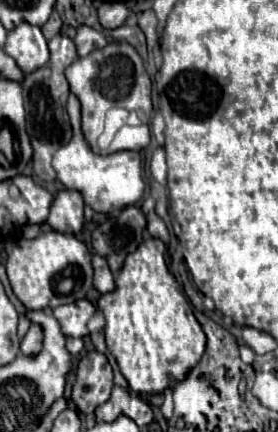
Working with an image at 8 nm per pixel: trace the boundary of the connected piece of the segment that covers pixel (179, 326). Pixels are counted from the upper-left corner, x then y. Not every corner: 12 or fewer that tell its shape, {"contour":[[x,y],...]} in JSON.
{"contour":[[149,238],[101,296],[129,388],[183,380],[205,334]]}

